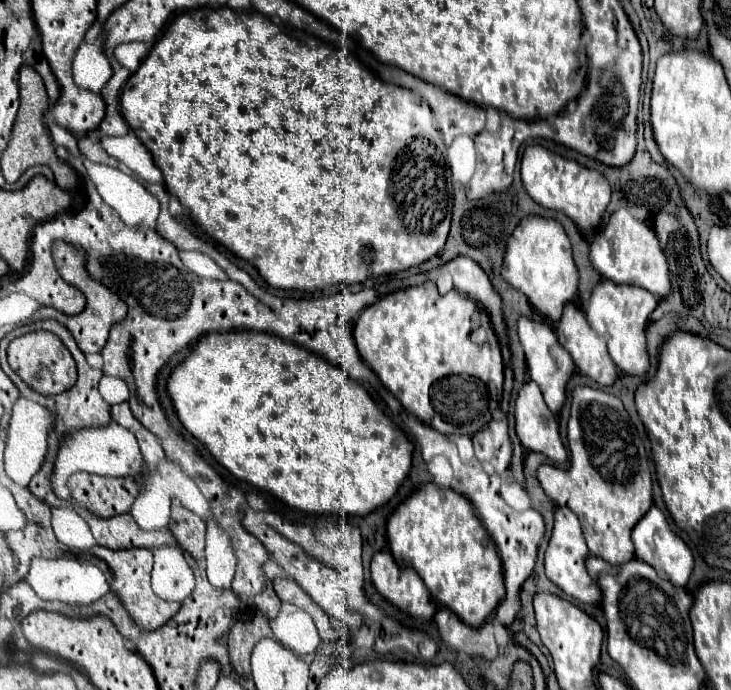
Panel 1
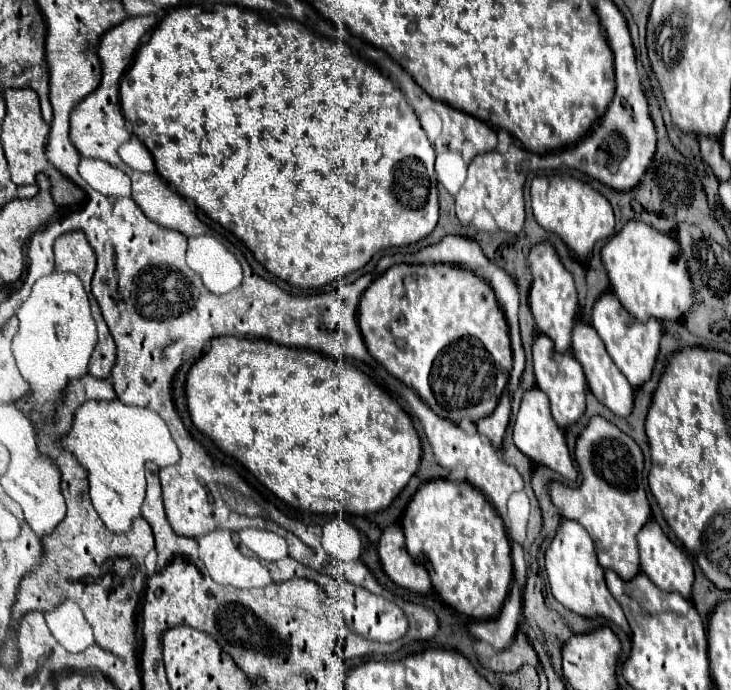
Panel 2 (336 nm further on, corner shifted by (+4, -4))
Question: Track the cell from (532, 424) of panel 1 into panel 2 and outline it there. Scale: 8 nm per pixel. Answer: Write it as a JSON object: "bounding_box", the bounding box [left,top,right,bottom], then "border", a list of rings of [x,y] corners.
{"bounding_box":[513,387,577,481],"border":[[[537,387],[523,393],[523,401],[521,401],[515,425],[513,425],[513,441],[515,441],[517,449],[523,451],[531,461],[551,467],[553,471],[557,471],[559,475],[563,475],[569,481],[577,479],[577,471],[575,471],[573,459],[569,455],[563,429],[553,425],[553,417],[551,417],[551,411],[549,411],[549,399]]]}

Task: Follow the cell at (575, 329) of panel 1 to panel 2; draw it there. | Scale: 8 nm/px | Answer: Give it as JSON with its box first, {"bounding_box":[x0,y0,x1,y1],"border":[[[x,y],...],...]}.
{"bounding_box":[571,323,633,417],"border":[[[575,323],[573,327],[573,335],[571,335],[571,353],[573,357],[581,363],[589,389],[593,391],[593,395],[605,405],[609,407],[615,415],[619,417],[627,417],[633,409],[633,387],[627,383],[627,379],[623,379],[623,373],[615,367],[615,363],[611,363],[611,357],[607,355],[607,349],[603,347],[603,341],[599,339],[599,335],[595,335],[593,327],[589,323]]]}

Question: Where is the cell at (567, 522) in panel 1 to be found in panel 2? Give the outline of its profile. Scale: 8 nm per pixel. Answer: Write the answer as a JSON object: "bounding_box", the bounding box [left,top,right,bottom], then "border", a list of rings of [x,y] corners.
{"bounding_box":[545,519,629,633],"border":[[[563,519],[557,535],[553,537],[549,549],[545,551],[545,569],[549,575],[553,597],[561,605],[565,605],[567,609],[571,609],[583,617],[601,615],[601,617],[613,621],[615,625],[619,625],[625,633],[629,633],[627,619],[625,619],[619,603],[613,599],[613,595],[609,593],[609,589],[605,585],[605,577],[603,577],[605,569],[597,563],[593,541],[581,523]]]}

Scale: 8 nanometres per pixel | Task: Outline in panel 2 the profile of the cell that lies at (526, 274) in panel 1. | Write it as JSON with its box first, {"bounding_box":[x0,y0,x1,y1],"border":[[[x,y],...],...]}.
{"bounding_box":[527,241,577,353],"border":[[[549,241],[539,243],[529,251],[527,265],[533,277],[531,291],[529,291],[529,307],[535,317],[535,323],[539,331],[545,333],[555,343],[557,351],[567,353],[571,349],[571,329],[577,313],[577,289],[575,289],[573,275],[563,267],[555,247]]]}

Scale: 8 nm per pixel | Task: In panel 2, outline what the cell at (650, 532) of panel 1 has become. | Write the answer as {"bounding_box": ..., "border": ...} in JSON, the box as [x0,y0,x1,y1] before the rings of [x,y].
{"bounding_box":[637,521,693,599],"border":[[[649,521],[641,533],[637,535],[639,543],[639,555],[641,555],[641,571],[647,573],[647,577],[667,593],[681,593],[685,599],[691,597],[691,585],[693,585],[693,565],[689,559],[669,541],[669,537],[661,531],[661,527],[655,521]]]}

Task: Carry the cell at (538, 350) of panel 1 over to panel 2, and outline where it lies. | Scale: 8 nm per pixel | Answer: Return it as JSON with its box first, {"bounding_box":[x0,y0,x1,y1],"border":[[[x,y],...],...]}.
{"bounding_box":[533,335,587,429],"border":[[[537,335],[535,343],[533,343],[533,365],[535,365],[537,387],[543,389],[551,401],[551,413],[553,413],[555,423],[561,429],[573,425],[585,411],[587,381],[585,381],[579,361],[571,353],[561,353],[561,355],[555,353],[551,339],[547,335]]]}

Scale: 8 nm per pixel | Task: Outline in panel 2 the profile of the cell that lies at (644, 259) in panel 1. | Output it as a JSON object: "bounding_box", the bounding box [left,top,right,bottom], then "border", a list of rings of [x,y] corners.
{"bounding_box":[601,223,695,321],"border":[[[625,223],[625,227],[601,249],[601,261],[607,269],[611,289],[623,307],[627,307],[639,321],[647,321],[649,317],[675,321],[687,315],[695,305],[695,289],[679,243],[675,237],[647,227],[647,223]]]}

